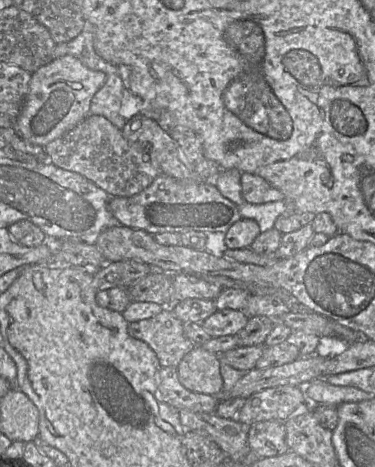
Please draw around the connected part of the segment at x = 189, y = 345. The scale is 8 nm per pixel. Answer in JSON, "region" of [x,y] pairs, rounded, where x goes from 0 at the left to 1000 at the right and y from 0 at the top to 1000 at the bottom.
{"region":[[[456,657],[424,672],[341,692],[344,715],[387,732],[416,758],[429,786],[472,788],[523,741],[493,717],[499,694],[475,683]]]}

